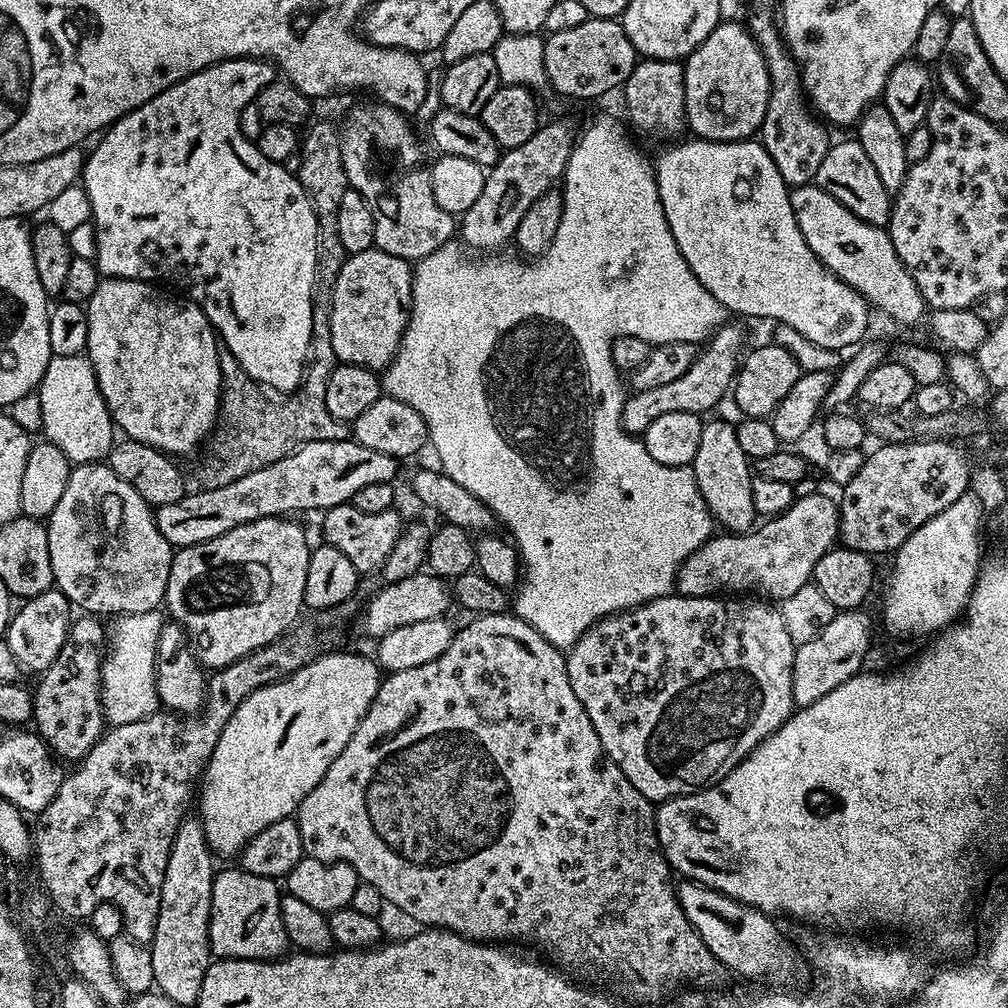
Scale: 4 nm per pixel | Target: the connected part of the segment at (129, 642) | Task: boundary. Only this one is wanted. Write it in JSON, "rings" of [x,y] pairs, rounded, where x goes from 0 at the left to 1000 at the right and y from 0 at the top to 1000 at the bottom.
{"rings":[[[162,606],[117,611],[105,627],[105,646],[99,662],[99,699],[108,719],[137,716],[156,709],[160,701],[155,684],[155,646],[157,629],[162,625],[165,611]]]}

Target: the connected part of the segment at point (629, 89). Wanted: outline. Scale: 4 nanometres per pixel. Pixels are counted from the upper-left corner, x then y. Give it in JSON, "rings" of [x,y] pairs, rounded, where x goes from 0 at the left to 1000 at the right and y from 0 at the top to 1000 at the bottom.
{"rings":[[[636,59],[621,77],[617,88],[619,99],[623,102],[623,115],[627,118],[627,123],[635,131],[640,131],[643,135],[652,135],[655,139],[666,140],[674,136],[675,130],[680,130],[683,114],[681,113],[681,85],[679,84],[679,64],[673,60],[644,60]]]}

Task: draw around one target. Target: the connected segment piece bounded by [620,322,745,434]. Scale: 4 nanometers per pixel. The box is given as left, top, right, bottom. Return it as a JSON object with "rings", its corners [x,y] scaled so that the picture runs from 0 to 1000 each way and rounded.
{"rings":[[[723,319],[711,324],[701,338],[702,346],[695,348],[690,354],[688,363],[677,371],[677,375],[669,375],[669,379],[661,379],[661,383],[649,383],[649,387],[628,388],[619,398],[617,407],[617,423],[620,429],[638,431],[649,419],[649,415],[657,415],[657,411],[670,409],[693,409],[701,411],[718,392],[727,388],[730,371],[734,368],[738,345],[738,329]]]}

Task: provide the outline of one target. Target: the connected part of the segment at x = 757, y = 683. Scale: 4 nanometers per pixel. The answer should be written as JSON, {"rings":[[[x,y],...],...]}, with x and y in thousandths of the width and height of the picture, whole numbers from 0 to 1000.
{"rings":[[[664,589],[636,599],[633,603],[626,603],[623,607],[613,607],[594,615],[590,621],[582,623],[568,643],[563,644],[562,654],[565,681],[569,681],[573,696],[577,696],[585,716],[589,716],[589,724],[593,724],[599,747],[613,759],[617,768],[621,768],[621,772],[625,772],[629,784],[636,786],[643,794],[658,796],[703,781],[723,759],[736,757],[748,743],[753,742],[757,734],[781,716],[788,705],[786,666],[789,648],[790,639],[786,635],[785,625],[782,624],[781,613],[761,594]]]}

